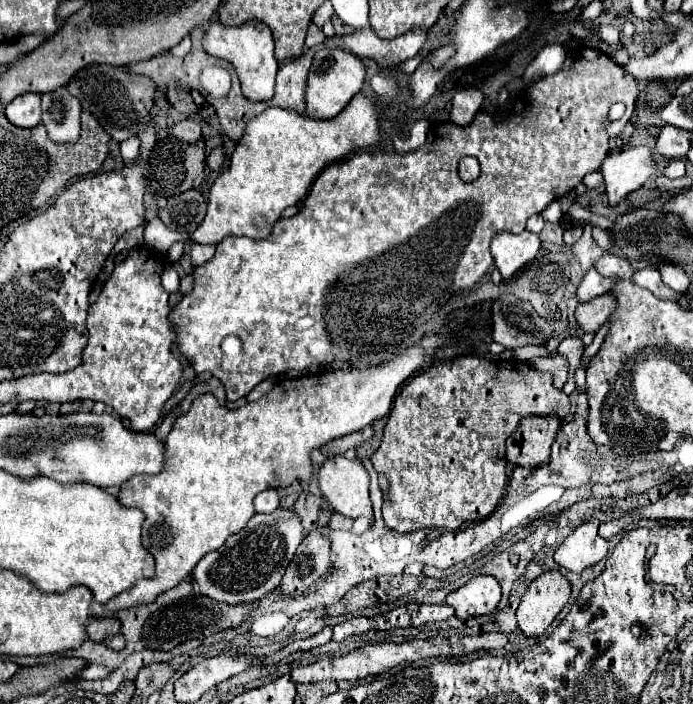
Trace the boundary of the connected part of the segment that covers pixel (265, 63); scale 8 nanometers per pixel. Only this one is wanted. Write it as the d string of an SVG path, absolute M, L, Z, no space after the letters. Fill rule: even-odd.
M219 21L209 27L203 37L203 47L213 57L229 61L241 81L243 95L251 101L269 101L275 93L275 75L277 75L277 59L273 55L273 35L271 29L259 21L245 23L239 27L225 27Z

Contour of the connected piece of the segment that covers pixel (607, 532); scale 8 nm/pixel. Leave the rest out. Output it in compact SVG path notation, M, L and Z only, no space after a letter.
M623 515L621 519L613 519L613 521L603 523L603 525L599 527L599 533L601 533L601 537L611 539L611 537L615 537L619 531L623 531L623 529L625 529L625 515Z

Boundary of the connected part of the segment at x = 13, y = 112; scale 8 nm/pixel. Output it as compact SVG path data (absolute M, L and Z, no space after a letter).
M23 93L15 97L7 107L5 115L13 125L19 127L35 127L41 123L41 95L39 93Z

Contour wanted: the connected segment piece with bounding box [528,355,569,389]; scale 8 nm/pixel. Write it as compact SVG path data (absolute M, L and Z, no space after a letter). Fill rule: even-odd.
M563 355L533 357L528 363L537 370L553 373L553 385L557 385L559 389L565 385L567 375L569 375L569 361Z

